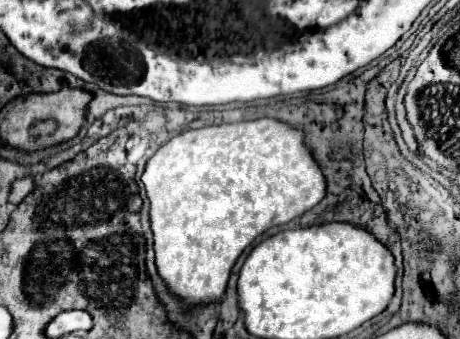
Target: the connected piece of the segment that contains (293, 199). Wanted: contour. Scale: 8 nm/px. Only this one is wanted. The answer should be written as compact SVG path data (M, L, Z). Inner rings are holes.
M276 118L184 130L162 144L146 162L142 182L150 200L158 272L172 292L190 304L220 300L234 262L256 236L302 216L326 196L326 178L310 154L302 130Z

